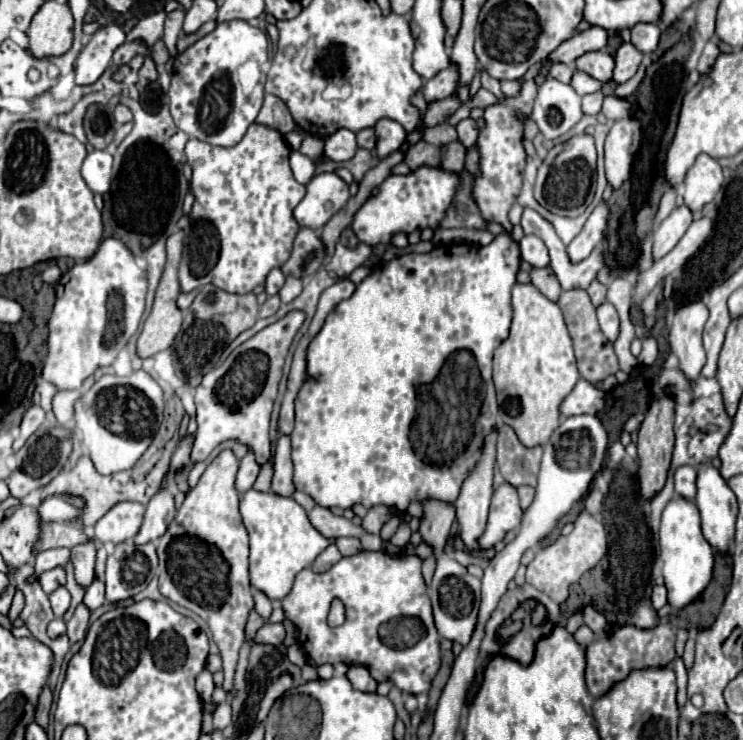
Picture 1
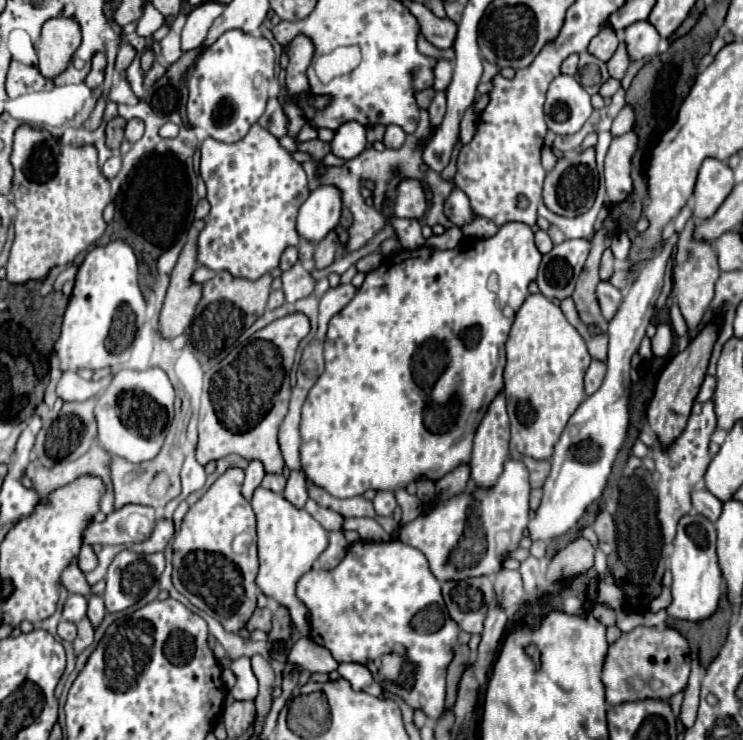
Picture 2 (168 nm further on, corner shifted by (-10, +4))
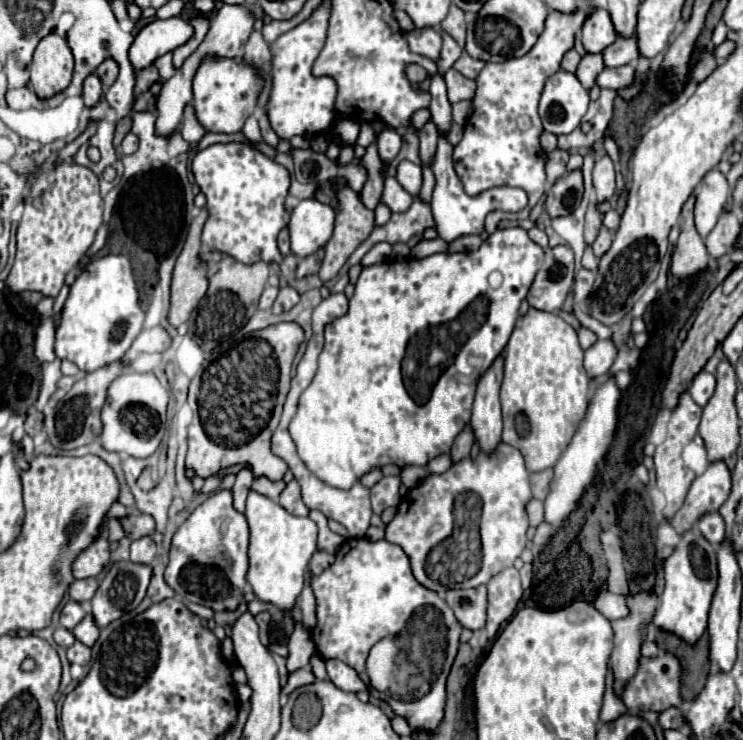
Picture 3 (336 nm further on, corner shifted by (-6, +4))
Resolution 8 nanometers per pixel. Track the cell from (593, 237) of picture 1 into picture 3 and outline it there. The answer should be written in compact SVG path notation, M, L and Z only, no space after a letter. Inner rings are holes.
M568 245L548 247L544 253L544 261L528 291L530 307L542 311L558 311L574 285L574 273L574 251Z

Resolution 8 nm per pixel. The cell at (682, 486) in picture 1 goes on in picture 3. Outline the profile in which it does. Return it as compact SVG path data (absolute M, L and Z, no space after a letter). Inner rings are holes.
M718 511L702 515L698 521L698 529L710 543L714 543L714 547L718 547L718 543L724 539L724 519Z

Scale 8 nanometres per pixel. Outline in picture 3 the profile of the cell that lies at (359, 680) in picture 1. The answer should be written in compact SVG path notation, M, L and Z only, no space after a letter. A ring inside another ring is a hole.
M328 659L328 661L326 661L326 669L328 669L330 681L332 681L338 689L342 689L342 691L352 691L352 693L366 691L364 681L358 677L358 673L356 673L350 665L346 665L346 663L338 661L338 659Z

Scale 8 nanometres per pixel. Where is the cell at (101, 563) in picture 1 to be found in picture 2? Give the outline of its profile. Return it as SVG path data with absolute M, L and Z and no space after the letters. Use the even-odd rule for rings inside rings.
M72 561L64 573L62 573L62 585L70 591L70 593L78 593L78 595L84 595L84 597L92 597L92 595L102 595L105 591L106 583L104 580L99 583L90 585L86 579L84 579L84 573L78 569L76 561Z

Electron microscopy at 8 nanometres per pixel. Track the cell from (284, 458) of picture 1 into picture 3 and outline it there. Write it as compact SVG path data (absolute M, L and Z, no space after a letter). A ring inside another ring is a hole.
M292 479L286 489L280 493L280 505L292 513L292 515L308 515L308 507L302 503L302 497L300 497L300 487L298 487L298 481Z

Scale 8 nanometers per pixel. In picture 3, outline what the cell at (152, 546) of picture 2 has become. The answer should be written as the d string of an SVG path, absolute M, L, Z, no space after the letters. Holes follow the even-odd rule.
M142 537L130 545L130 561L152 563L156 557L156 543L152 537Z

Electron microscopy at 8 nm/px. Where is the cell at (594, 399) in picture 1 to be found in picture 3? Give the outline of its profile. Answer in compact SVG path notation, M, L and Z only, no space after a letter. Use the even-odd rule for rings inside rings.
M608 339L596 341L584 355L584 369L586 369L588 377L596 379L600 375L606 375L616 359L616 353L618 353L618 349Z

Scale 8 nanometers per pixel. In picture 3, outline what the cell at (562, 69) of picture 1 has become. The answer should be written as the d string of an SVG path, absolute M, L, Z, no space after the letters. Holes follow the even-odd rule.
M570 49L564 59L562 59L562 69L564 71L570 71L570 73L576 73L576 67L580 63L580 55L576 53L576 49Z

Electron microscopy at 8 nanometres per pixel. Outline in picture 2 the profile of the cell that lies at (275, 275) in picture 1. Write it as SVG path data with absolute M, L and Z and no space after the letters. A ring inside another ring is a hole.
M288 247L284 253L282 253L282 261L280 261L280 269L282 271L288 271L292 269L292 265L298 261L298 247Z

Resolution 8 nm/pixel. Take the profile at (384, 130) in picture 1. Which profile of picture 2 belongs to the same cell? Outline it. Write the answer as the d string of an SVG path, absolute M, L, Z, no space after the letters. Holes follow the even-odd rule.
M388 125L388 127L386 127L384 145L386 145L388 149L398 149L398 147L402 147L404 139L406 139L406 133L404 133L398 125Z

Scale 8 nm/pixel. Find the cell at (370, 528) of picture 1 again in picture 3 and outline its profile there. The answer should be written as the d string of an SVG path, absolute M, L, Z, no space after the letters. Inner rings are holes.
M382 477L372 489L370 489L370 501L374 513L382 513L386 507L398 505L398 487L400 487L400 477Z

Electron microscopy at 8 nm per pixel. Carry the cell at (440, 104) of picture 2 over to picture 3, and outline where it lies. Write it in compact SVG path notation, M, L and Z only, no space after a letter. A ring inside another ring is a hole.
M430 119L430 121L422 127L422 131L420 131L420 157L422 157L422 163L430 163L432 155L434 155L436 141L438 141L438 127L436 127L436 123Z

